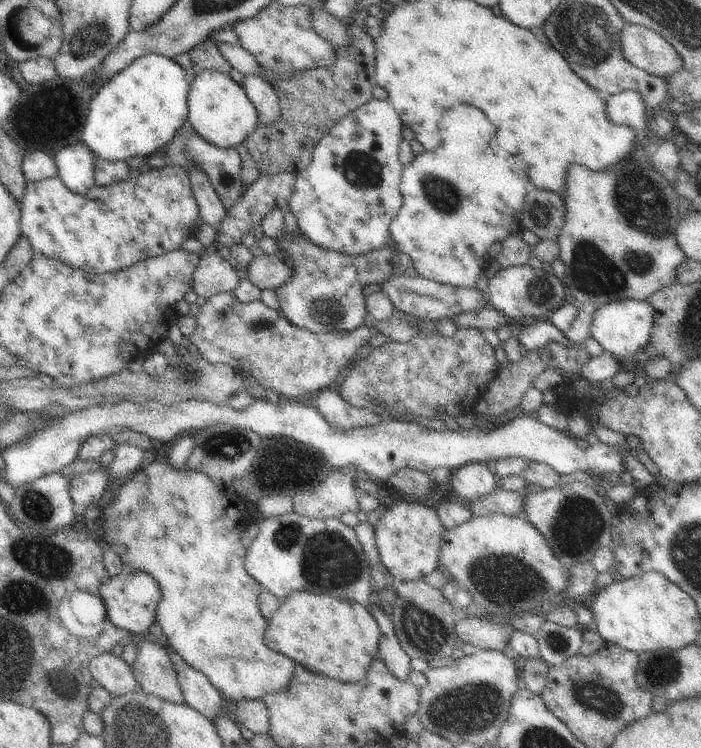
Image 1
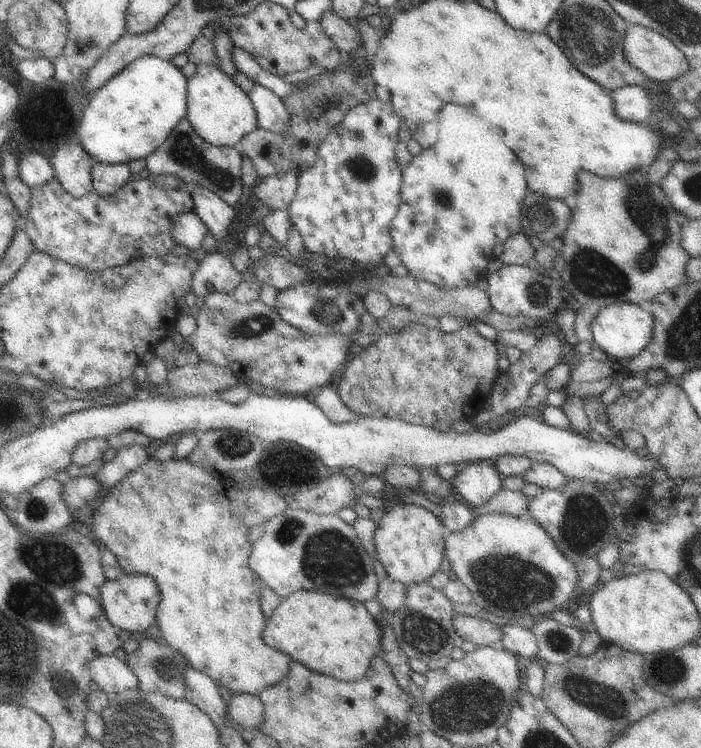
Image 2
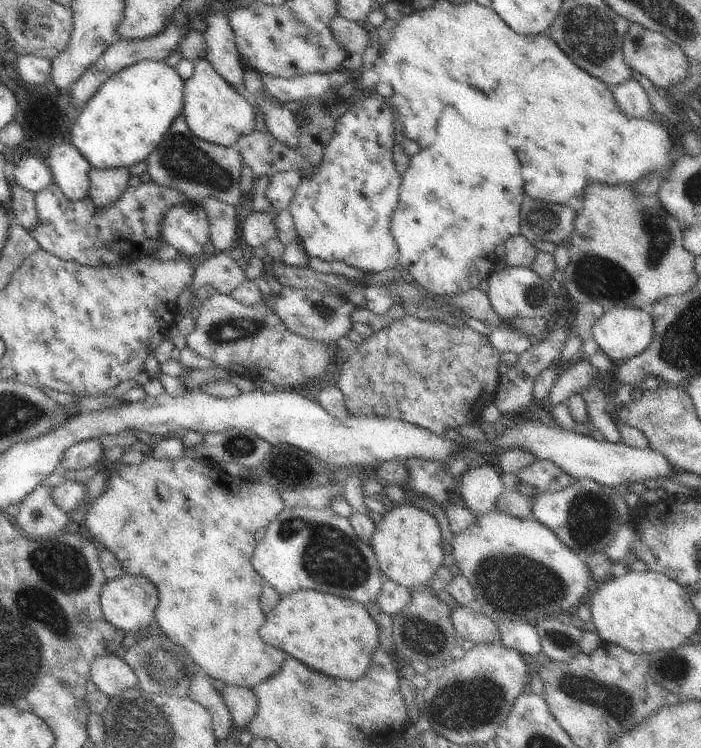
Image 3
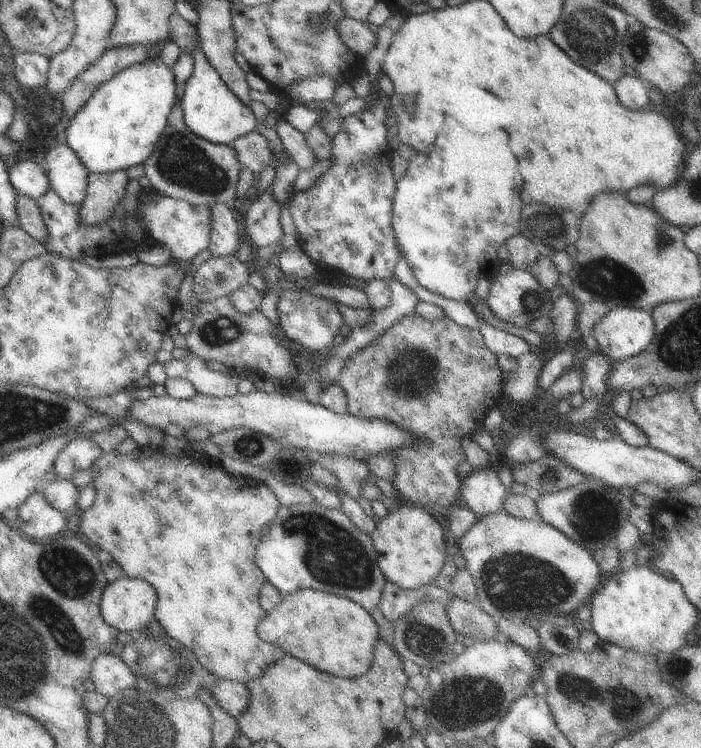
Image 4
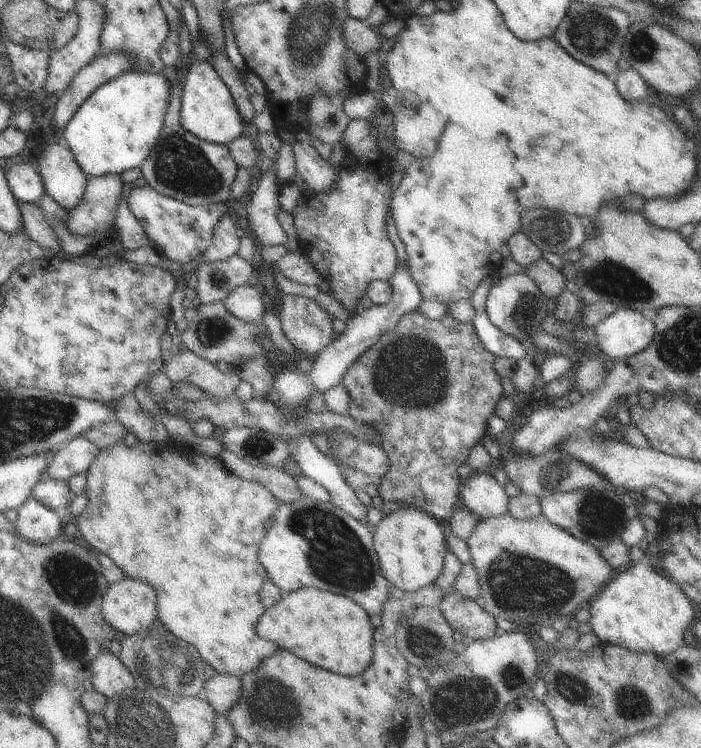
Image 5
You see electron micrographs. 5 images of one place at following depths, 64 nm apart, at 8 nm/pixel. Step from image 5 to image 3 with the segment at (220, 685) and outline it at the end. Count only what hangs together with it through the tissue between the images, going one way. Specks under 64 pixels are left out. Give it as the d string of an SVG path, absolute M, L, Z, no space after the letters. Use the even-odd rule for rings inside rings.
M226 685L223 701L238 731L249 726L259 711L259 700L254 691L234 685Z

